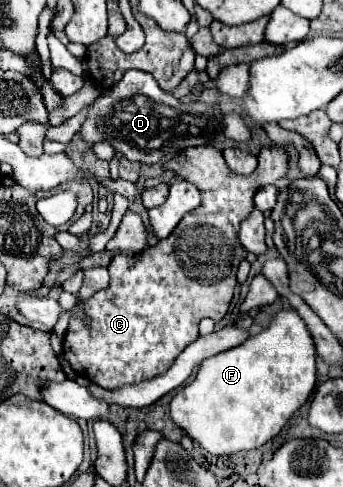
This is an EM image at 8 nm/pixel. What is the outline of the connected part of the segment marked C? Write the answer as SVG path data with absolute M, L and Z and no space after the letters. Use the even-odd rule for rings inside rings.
M214 146L186 148L186 150L182 150L176 158L168 160L168 162L166 162L166 170L174 170L174 172L176 172L178 176L182 176L184 180L192 182L192 184L202 192L202 204L200 204L196 210L188 212L188 214L180 220L180 224L174 228L174 232L172 232L168 238L160 240L156 246L152 246L152 248L148 248L146 252L142 252L142 254L138 254L138 256L132 256L132 258L130 258L130 256L124 256L124 254L118 254L118 256L112 258L112 262L110 262L110 266L108 266L108 270L110 270L110 288L106 288L106 290L102 290L102 292L96 292L92 298L88 298L88 300L82 302L84 312L86 312L86 318L92 322L90 328L84 326L84 320L82 320L82 318L72 318L72 320L70 320L68 332L66 332L66 336L64 336L64 358L70 362L70 366L72 366L80 376L94 376L94 380L88 378L88 380L94 382L94 384L98 384L98 386L102 386L102 388L106 388L106 390L118 390L118 388L122 388L122 386L126 386L126 384L136 384L136 382L142 382L142 380L150 380L150 378L158 376L160 372L168 370L170 364L172 364L172 360L176 360L176 356L178 356L190 342L194 342L194 340L198 338L198 324L200 324L202 318L224 318L226 312L228 312L230 300L232 300L232 290L234 290L234 284L236 284L236 270L238 270L238 264L240 264L242 258L246 258L246 250L244 250L242 244L238 242L238 226L240 226L240 222L248 216L248 212L252 212L252 208L254 208L254 194L258 192L258 188L268 186L268 184L274 184L276 180L280 180L280 178L286 174L286 160L288 160L288 154L286 154L282 148L264 148L264 150L258 154L258 168L256 168L250 176L238 176L238 174L230 172L228 166L226 166L226 162L224 162L224 158L222 158L222 152L216 150Z

